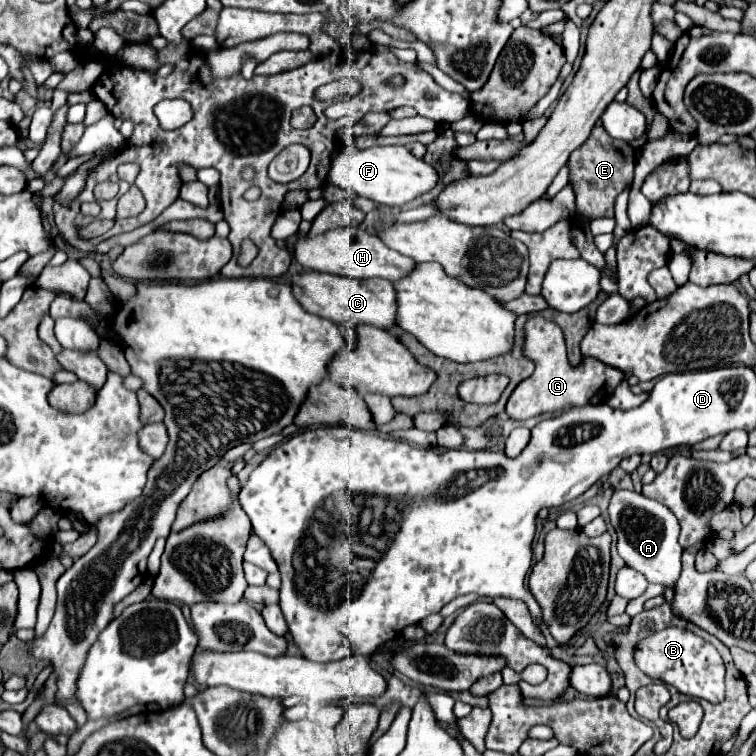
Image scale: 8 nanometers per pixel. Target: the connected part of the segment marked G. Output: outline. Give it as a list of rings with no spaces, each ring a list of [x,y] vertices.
[[[531,316],[525,322],[525,344],[523,346],[523,354],[535,363],[535,370],[529,378],[519,382],[519,386],[509,396],[507,414],[513,420],[527,420],[527,418],[535,418],[547,412],[571,408],[571,406],[595,404],[599,390],[601,390],[601,402],[603,402],[611,394],[611,384],[607,384],[607,378],[615,376],[615,384],[623,380],[621,370],[609,368],[601,364],[599,360],[583,360],[577,368],[569,366],[561,328],[541,316]]]

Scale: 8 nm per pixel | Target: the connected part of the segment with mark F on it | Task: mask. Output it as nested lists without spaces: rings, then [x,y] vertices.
[[[353,136],[345,138],[341,152],[333,152],[327,178],[331,184],[351,190],[357,196],[371,198],[383,206],[403,206],[409,200],[433,190],[439,180],[435,168],[425,160],[415,158],[405,146],[371,146],[361,150],[355,146]]]

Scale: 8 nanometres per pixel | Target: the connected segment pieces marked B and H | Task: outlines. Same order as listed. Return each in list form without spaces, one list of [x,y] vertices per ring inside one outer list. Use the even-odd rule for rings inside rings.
[[[665,628],[639,640],[635,644],[635,664],[647,676],[673,686],[678,692],[691,698],[701,698],[711,704],[719,704],[725,700],[725,668],[721,654],[713,644],[705,642],[691,630]],[[695,680],[709,680],[709,682],[695,682]]]
[[[335,228],[331,232],[321,232],[321,236],[305,236],[299,238],[293,246],[295,260],[309,268],[327,274],[343,274],[349,278],[385,278],[385,280],[399,280],[407,276],[415,262],[391,248],[387,248],[377,236],[369,234],[361,228]]]

